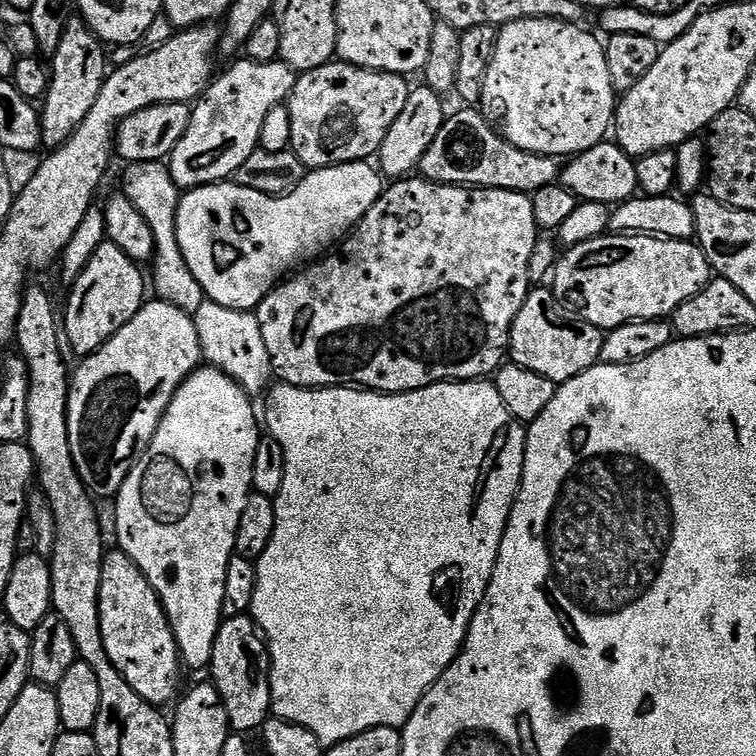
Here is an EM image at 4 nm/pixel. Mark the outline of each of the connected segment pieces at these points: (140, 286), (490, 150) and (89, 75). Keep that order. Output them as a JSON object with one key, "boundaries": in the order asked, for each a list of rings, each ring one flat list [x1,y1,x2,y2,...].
{"boundaries":[[[106,242,102,246,98,246,98,250,94,250,94,258,90,258,90,262,82,270,82,274,76,279,75,284,71,285,68,296,68,309,62,312,62,332,66,337,66,344,77,352,77,357,83,358,96,352,105,344,114,334,118,334,118,330,122,330,122,326,126,326,126,322,130,322,130,318,134,318,134,314,138,314,138,310,146,303,146,295,144,296,144,284,146,288,146,276,140,273,141,265,135,260,131,260,125,252,118,250,118,246,114,246,111,242]],[[476,110,449,115,438,138,426,150,418,172,436,184,459,184,466,188,501,188,511,192,533,193,560,179,562,164,557,157,518,150,498,135,495,128]],[[82,18,69,20,66,30,62,30,62,43,50,57,48,93,39,109,45,149,61,148,72,137,74,130,78,130,86,114,90,114,90,109,94,107,109,71,110,60,104,41,99,40]]]}

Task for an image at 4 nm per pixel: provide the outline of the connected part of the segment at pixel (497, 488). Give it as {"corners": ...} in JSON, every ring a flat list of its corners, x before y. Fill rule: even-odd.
{"corners":[[488,378,482,380,457,380,451,384,431,384,413,392,394,392,391,394,381,394,355,386,299,388,293,384,276,382,267,389,264,398,264,408,262,404,263,427,266,429,267,435,274,437,278,442,278,446,282,446,282,454,286,454,286,479,282,482,282,490,274,498,276,501,274,538,270,538,270,546,266,546,266,554,262,554,259,560,255,561,258,582,254,586,254,602,250,609,252,619,255,620,264,639,268,642,268,657,272,659,272,668,268,672,268,681,272,691,271,715,275,719,285,720,288,724,297,724,306,730,310,730,314,734,314,738,318,738,318,742,325,749,333,748,343,740,349,740,366,730,377,728,378,726,403,729,404,723,408,721,410,714,414,714,418,702,422,702,422,698,430,690,430,686,434,686,434,682,438,682,438,678,442,673,456,660,456,655,460,653,460,647,464,644,470,622,480,608,482,598,486,594,488,583,494,574,494,566,498,558,498,550,502,546,504,531,512,513,512,503,516,501,516,495,520,492,520,479,524,473,525,425,515,420,510,414,510,410,506,410,506,402,502,402,502,394,498,394,495,383]]}

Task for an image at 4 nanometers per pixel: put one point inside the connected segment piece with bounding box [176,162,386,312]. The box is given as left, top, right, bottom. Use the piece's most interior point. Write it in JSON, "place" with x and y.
{"place":[240,243]}

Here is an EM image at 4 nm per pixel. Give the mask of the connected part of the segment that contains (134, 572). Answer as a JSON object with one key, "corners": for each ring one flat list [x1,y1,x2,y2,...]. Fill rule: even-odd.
{"corners":[[108,550,104,554,100,583,100,625,102,642,106,642,110,662,114,662,118,674,122,674,122,678,134,686,143,700,165,706,168,703,171,705,181,695,182,661,168,615,164,613,158,594,154,586,150,586,146,574,142,574,138,565,119,550]]}

